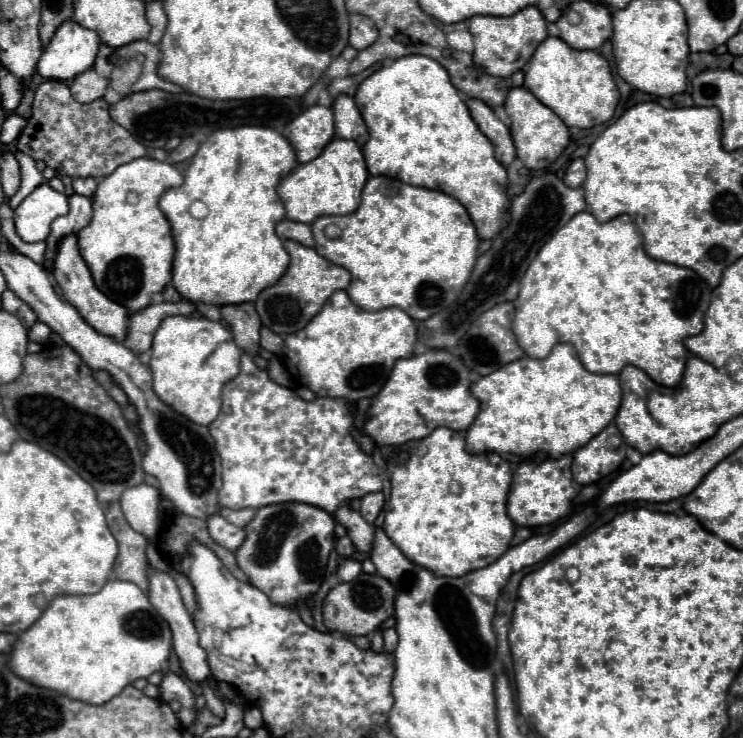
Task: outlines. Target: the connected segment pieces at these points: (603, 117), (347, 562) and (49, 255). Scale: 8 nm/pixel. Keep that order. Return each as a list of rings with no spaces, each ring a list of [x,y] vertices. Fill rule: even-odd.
[[[558,37],[544,39],[526,65],[524,87],[550,107],[568,127],[588,129],[612,119],[620,93],[608,61],[594,51],[578,51]]]
[[[344,559],[340,565],[338,565],[338,571],[336,571],[336,577],[338,581],[342,583],[350,583],[354,581],[358,575],[362,573],[362,565],[354,559]]]
[[[72,195],[68,197],[70,203],[70,211],[64,217],[54,219],[52,227],[50,227],[50,235],[46,239],[46,257],[44,257],[44,267],[48,271],[52,271],[52,263],[54,263],[54,253],[58,243],[66,237],[66,235],[76,235],[80,229],[84,229],[90,219],[92,219],[92,199],[82,197],[82,195]]]

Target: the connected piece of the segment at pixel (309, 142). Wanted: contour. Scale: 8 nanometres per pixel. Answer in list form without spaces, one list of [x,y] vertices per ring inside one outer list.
[[[312,105],[298,119],[290,121],[282,133],[290,139],[298,161],[308,163],[334,139],[334,113],[330,107]]]

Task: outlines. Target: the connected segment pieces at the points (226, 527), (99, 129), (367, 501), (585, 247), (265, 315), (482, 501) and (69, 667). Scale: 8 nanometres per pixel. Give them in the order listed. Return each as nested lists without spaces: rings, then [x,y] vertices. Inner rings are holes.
[[[212,515],[212,517],[208,519],[208,527],[210,527],[212,539],[214,539],[218,545],[226,547],[228,551],[236,551],[236,549],[244,543],[244,539],[246,539],[246,531],[244,531],[244,529],[240,529],[240,527],[232,525],[232,523],[228,523],[228,521],[222,519],[220,515]]]
[[[44,81],[34,91],[32,117],[18,139],[18,151],[32,159],[44,161],[60,177],[106,177],[118,165],[146,155],[146,147],[140,145],[122,125],[110,119],[108,103],[104,99],[90,105],[74,101],[70,89],[62,81]]]
[[[370,493],[360,503],[360,515],[368,523],[374,523],[376,517],[378,517],[378,513],[380,513],[380,509],[382,509],[382,505],[384,505],[384,495],[382,493]]]
[[[582,211],[582,213],[574,215],[562,229],[558,229],[552,235],[552,239],[548,243],[544,243],[544,247],[538,251],[536,259],[530,263],[530,267],[528,267],[526,275],[522,277],[522,283],[520,283],[520,295],[514,301],[516,317],[514,317],[514,323],[512,323],[512,331],[516,335],[516,339],[518,339],[518,345],[524,349],[524,353],[534,357],[534,359],[544,359],[556,343],[570,343],[578,351],[582,365],[592,373],[612,373],[612,375],[616,375],[616,373],[622,371],[622,367],[634,365],[638,369],[646,371],[658,385],[674,387],[674,385],[680,383],[682,373],[684,373],[684,365],[686,365],[686,353],[688,351],[684,347],[684,341],[690,335],[698,335],[702,331],[704,313],[708,311],[708,305],[710,305],[710,293],[712,293],[710,285],[706,285],[706,281],[696,271],[686,269],[686,267],[678,267],[678,265],[672,265],[672,263],[656,261],[656,259],[648,257],[644,247],[642,247],[642,237],[640,237],[640,233],[638,233],[638,229],[636,229],[636,225],[634,225],[630,215],[620,215],[620,217],[614,217],[612,221],[598,223],[592,213]]]
[[[286,241],[284,247],[290,255],[288,271],[274,285],[266,287],[254,303],[262,325],[278,335],[290,335],[304,329],[312,321],[312,317],[320,313],[326,299],[338,289],[348,289],[352,279],[344,267],[330,263],[310,247],[304,247],[294,241]]]
[[[438,427],[432,435],[392,447],[386,455],[392,495],[384,531],[412,563],[446,577],[488,567],[506,553],[514,535],[514,523],[506,515],[510,465],[498,453],[472,455],[464,445],[464,435]]]
[[[112,579],[94,595],[58,595],[42,617],[18,637],[10,669],[40,687],[102,705],[136,679],[160,671],[170,651],[172,631],[144,591],[136,583]]]

